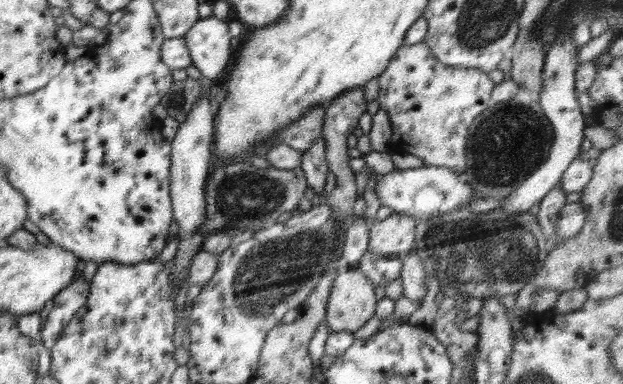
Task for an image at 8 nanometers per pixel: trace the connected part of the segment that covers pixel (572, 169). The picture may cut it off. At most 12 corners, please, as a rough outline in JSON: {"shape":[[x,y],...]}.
{"shape":[[592,147],[563,172],[559,187],[580,193],[603,150]]}

